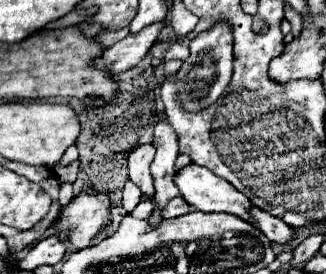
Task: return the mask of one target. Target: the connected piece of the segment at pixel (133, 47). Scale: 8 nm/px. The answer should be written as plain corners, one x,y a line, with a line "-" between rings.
166,21
152,23
152,25
144,27
140,33
128,35
126,39
122,39
116,45
108,47
104,51
104,55
96,61
96,65
100,69
106,69
106,71
114,73
114,75
120,73
120,71
126,71
126,69
134,67
140,59
144,59
144,55
158,41
158,35
164,29
164,25
166,25

